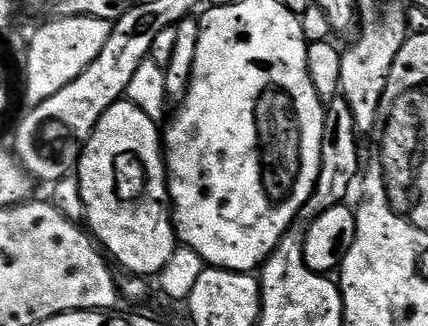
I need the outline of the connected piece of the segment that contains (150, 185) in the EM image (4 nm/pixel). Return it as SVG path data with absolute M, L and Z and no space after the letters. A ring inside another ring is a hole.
M120 100L114 102L112 106L101 116L101 120L97 120L97 124L93 128L93 132L89 136L89 140L83 143L83 153L79 155L77 163L77 177L79 179L79 191L81 192L81 200L85 204L85 226L93 235L96 243L112 259L116 258L121 265L127 269L126 273L131 276L155 276L161 268L165 268L165 264L169 264L169 256L173 256L173 252L177 249L177 239L175 237L175 220L171 208L171 193L167 187L167 159L163 157L163 140L161 130L156 119L149 117L146 112L134 102L130 100Z

